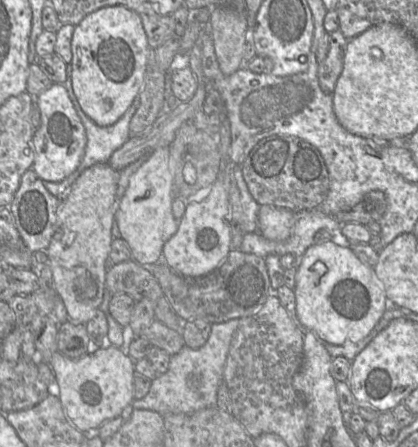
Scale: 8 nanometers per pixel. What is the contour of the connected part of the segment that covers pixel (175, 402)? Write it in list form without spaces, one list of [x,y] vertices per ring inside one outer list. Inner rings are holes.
[[[240,318],[211,325],[210,335],[199,348],[184,346],[178,353],[171,355],[168,370],[152,381],[149,392],[142,399],[133,400],[133,410],[146,409],[159,413],[163,417],[169,414],[191,414],[197,410],[217,407],[217,392],[224,381],[224,369],[232,338],[238,328]]]

